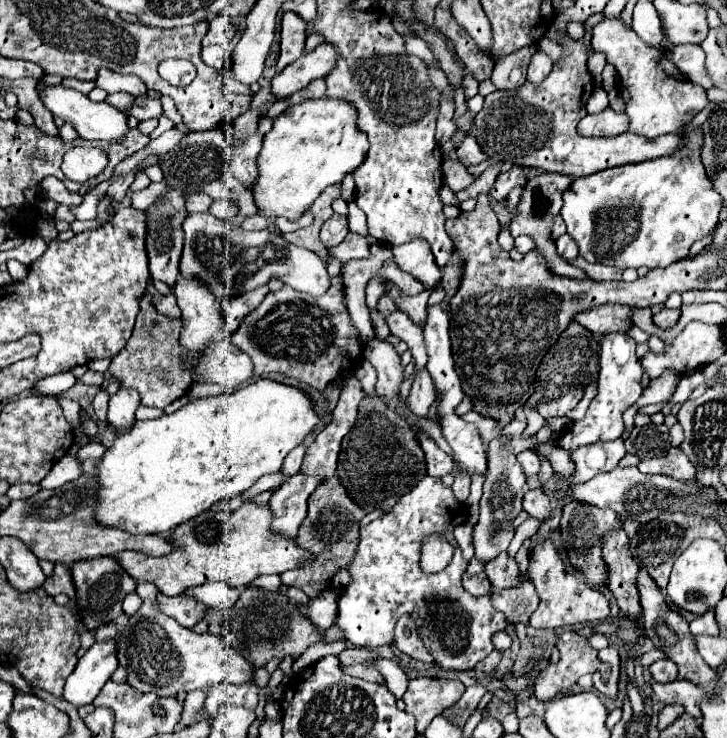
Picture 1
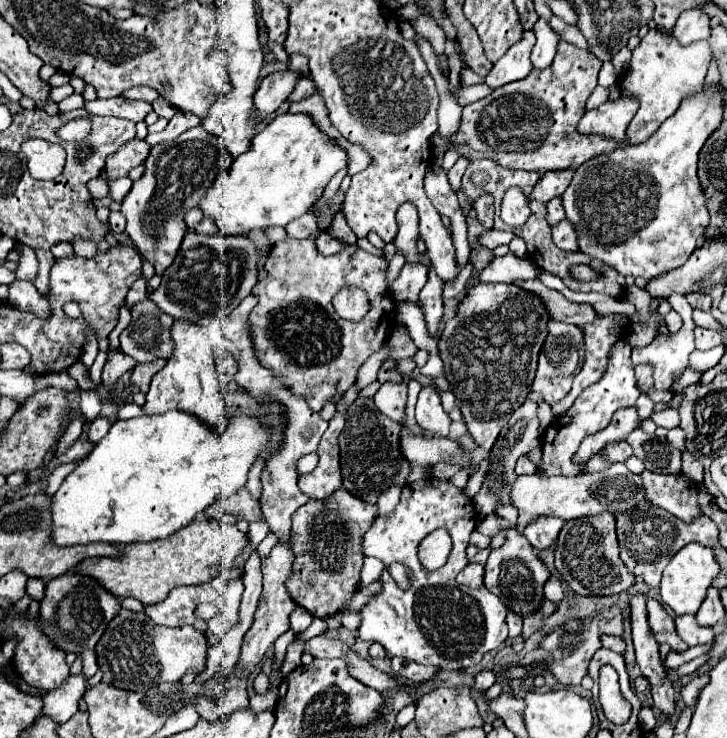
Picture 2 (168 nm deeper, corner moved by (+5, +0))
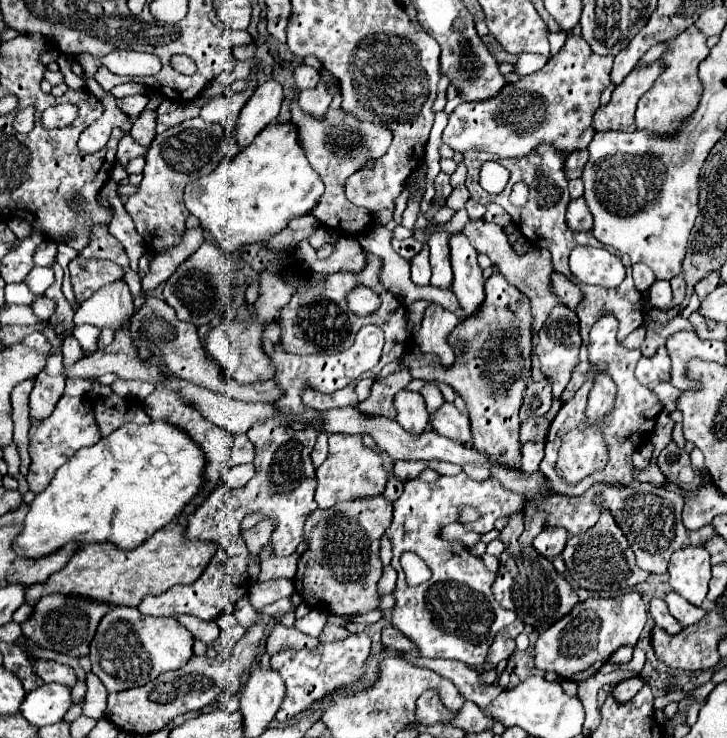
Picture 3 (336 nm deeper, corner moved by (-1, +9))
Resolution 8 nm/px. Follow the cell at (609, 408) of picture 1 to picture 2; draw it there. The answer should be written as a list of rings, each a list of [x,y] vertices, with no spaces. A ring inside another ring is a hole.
[[[620,338],[614,348],[610,350],[608,356],[608,366],[606,366],[606,374],[594,382],[592,386],[588,386],[572,404],[572,408],[554,420],[554,424],[550,428],[546,428],[544,432],[544,442],[542,442],[542,470],[546,472],[546,476],[552,474],[562,474],[562,476],[576,476],[580,474],[580,466],[572,464],[572,454],[578,450],[578,444],[584,436],[594,434],[602,428],[606,428],[612,420],[612,414],[618,408],[624,406],[634,406],[636,398],[640,396],[640,390],[636,386],[636,378],[634,378],[634,366],[630,362],[630,352],[632,346]]]

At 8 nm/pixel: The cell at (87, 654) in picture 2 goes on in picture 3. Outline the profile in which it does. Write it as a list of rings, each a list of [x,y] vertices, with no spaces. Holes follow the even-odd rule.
[[[88,673],[86,685],[88,685],[88,691],[86,691],[86,699],[84,699],[84,705],[82,705],[82,715],[92,717],[92,719],[98,721],[98,719],[104,717],[108,693],[106,693],[104,685],[100,683],[100,679],[94,673]]]

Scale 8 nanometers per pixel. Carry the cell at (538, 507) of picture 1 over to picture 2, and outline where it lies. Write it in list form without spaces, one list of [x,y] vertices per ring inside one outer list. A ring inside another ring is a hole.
[[[538,516],[536,520],[528,522],[528,526],[524,526],[522,534],[528,538],[528,542],[534,548],[544,550],[556,542],[562,524],[564,524],[564,520],[560,520],[556,516]]]

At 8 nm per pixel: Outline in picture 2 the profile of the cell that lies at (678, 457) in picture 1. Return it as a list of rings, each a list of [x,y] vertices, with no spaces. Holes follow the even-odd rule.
[[[644,470],[642,482],[646,488],[646,498],[666,512],[682,518],[684,522],[692,522],[692,518],[700,516],[696,484],[684,474],[656,474]]]

